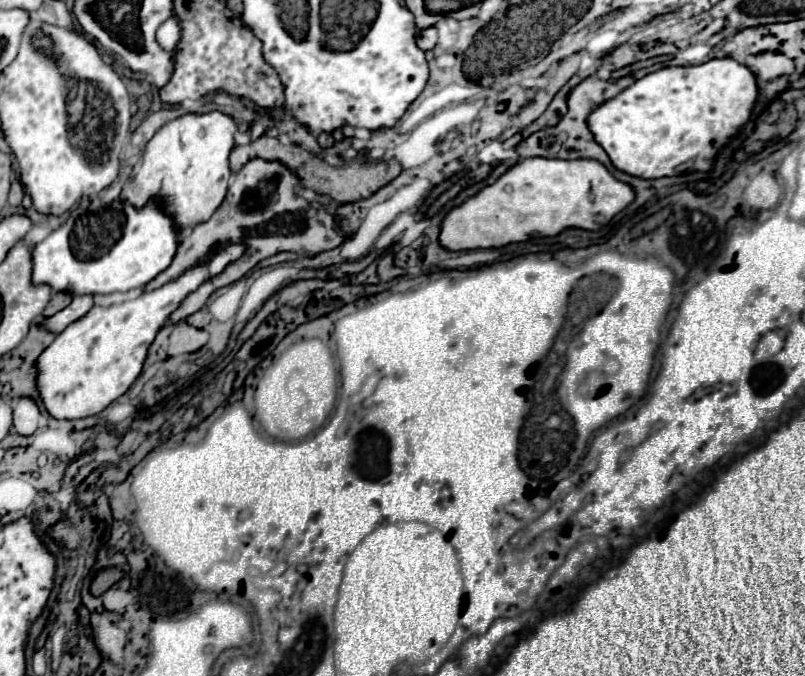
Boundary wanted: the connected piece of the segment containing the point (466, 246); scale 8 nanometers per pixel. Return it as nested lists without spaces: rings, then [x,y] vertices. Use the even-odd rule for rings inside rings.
[[[529,157],[513,165],[505,175],[501,175],[493,185],[481,189],[475,197],[467,199],[463,205],[455,207],[445,221],[441,223],[441,245],[449,251],[471,251],[471,249],[489,249],[503,247],[509,243],[527,241],[533,237],[555,237],[563,229],[585,229],[595,231],[595,215],[603,215],[611,219],[619,211],[623,211],[635,199],[635,191],[631,185],[615,179],[607,167],[593,159],[545,159],[545,157]]]

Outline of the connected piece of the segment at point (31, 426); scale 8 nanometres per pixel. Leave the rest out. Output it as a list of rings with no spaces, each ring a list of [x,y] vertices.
[[[29,397],[13,401],[13,427],[15,427],[15,433],[25,435],[25,437],[33,435],[37,431],[37,423],[39,423],[39,409]]]

